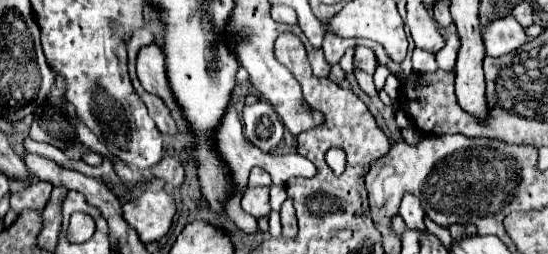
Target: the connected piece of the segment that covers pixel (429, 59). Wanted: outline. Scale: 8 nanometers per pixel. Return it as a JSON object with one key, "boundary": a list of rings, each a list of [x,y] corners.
{"boundary":[[[415,49],[413,51],[413,71],[415,73],[431,73],[437,69],[435,63],[435,55],[423,49]]]}

